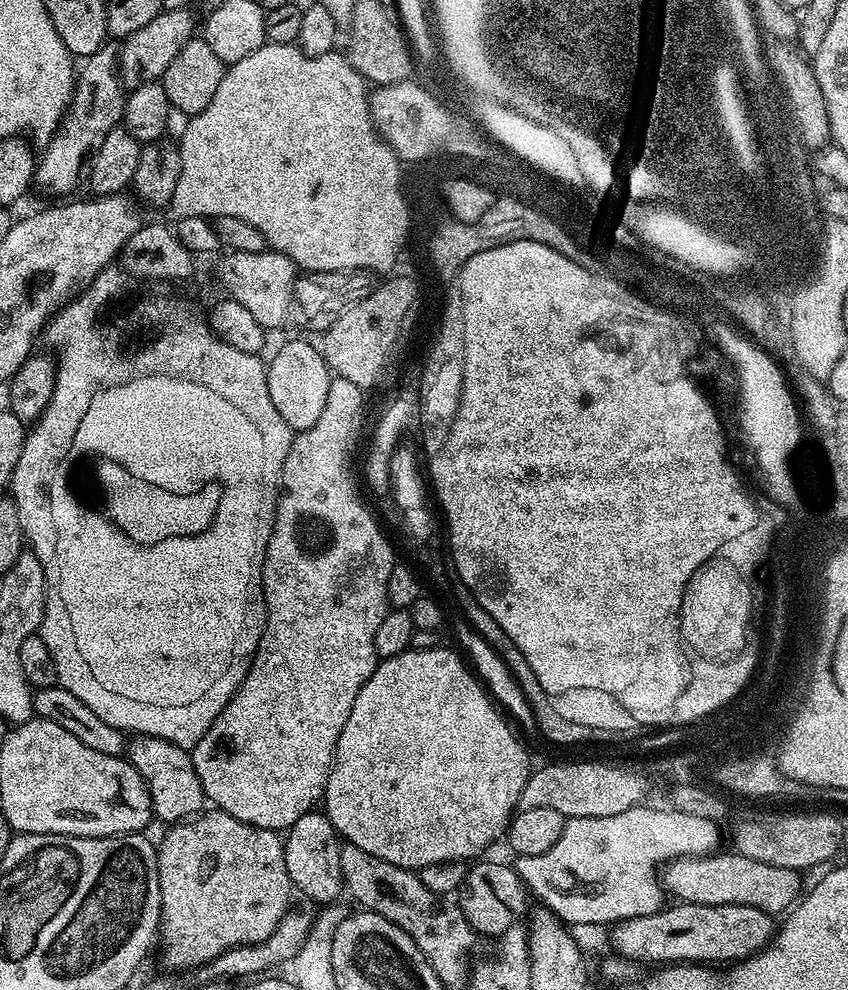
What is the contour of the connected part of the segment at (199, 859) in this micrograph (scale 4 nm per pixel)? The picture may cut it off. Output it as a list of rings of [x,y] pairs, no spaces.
[[[219,810],[201,811],[199,814],[181,820],[167,829],[164,841],[158,844],[156,865],[158,866],[158,878],[160,879],[160,927],[158,929],[158,944],[164,947],[164,964],[168,970],[195,970],[209,964],[216,956],[233,948],[236,944],[257,944],[270,936],[278,926],[278,922],[290,911],[288,904],[294,897],[294,889],[290,878],[286,874],[286,858],[284,857],[284,845],[281,837],[268,828],[255,828],[252,824],[242,822],[230,814]]]

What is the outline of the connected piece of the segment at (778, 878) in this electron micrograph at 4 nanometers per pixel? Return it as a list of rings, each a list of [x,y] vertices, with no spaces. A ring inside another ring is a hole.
[[[729,854],[729,856],[720,855],[681,856],[679,860],[671,861],[662,872],[663,887],[671,895],[673,892],[676,895],[675,899],[677,901],[686,904],[737,904],[738,906],[754,906],[771,916],[785,913],[799,897],[802,890],[802,887],[800,888],[802,876],[799,871],[766,864],[758,860],[751,860],[745,856],[735,854]]]

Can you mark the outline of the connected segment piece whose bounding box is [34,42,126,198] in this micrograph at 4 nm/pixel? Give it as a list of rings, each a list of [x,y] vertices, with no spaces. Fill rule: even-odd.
[[[105,42],[94,54],[83,57],[81,64],[84,65],[81,68],[79,65],[70,107],[65,111],[58,131],[43,145],[41,152],[44,153],[39,153],[34,173],[35,187],[40,187],[52,196],[60,196],[56,198],[67,197],[64,195],[75,184],[81,183],[82,177],[77,174],[76,168],[86,168],[80,161],[80,156],[84,156],[84,148],[95,152],[98,146],[102,146],[102,138],[106,138],[106,134],[110,134],[110,130],[121,123],[124,115],[126,88],[118,71],[117,45]]]

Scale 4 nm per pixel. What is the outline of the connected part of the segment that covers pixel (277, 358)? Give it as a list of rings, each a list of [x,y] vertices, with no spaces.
[[[288,340],[272,356],[272,361],[267,361],[266,371],[268,373],[268,393],[278,414],[286,421],[286,426],[290,426],[293,433],[305,432],[314,422],[318,422],[322,410],[326,410],[326,394],[330,394],[330,382],[333,373],[328,370],[328,363],[324,360],[323,351],[312,344],[307,344],[304,340]]]

